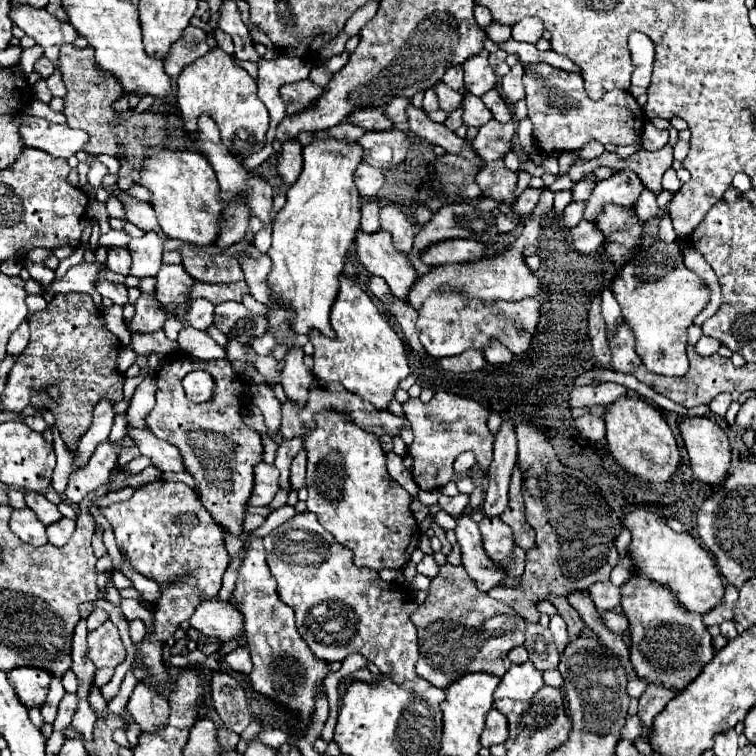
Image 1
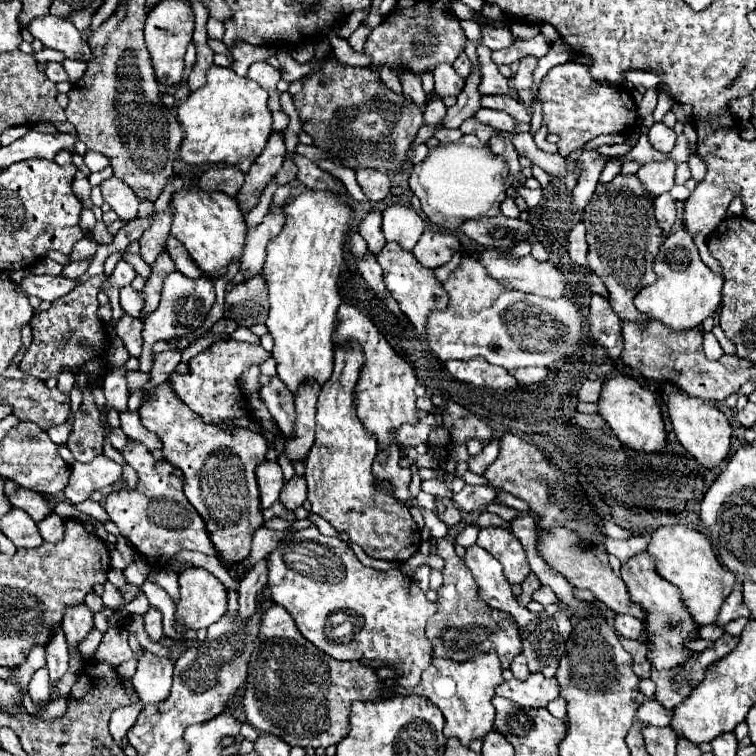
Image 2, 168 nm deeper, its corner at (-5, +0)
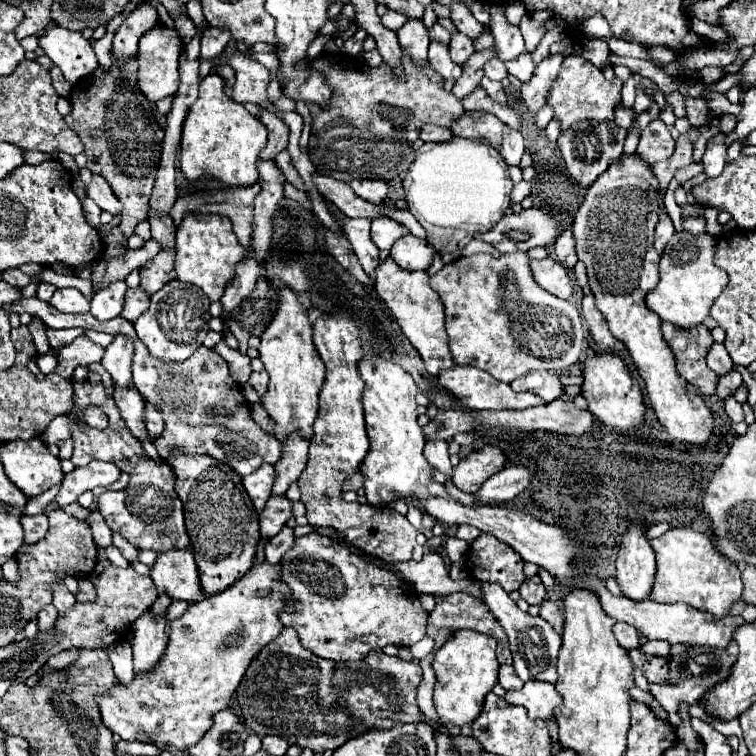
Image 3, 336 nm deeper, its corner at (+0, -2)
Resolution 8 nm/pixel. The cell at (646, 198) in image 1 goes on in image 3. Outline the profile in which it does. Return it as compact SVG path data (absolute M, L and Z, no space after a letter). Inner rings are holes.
M661 214L661 216L659 216L657 230L655 230L655 250L657 250L659 254L663 254L663 250L665 250L667 242L669 242L669 238L673 236L673 232L675 232L675 228L673 228L671 218L669 218L667 214Z

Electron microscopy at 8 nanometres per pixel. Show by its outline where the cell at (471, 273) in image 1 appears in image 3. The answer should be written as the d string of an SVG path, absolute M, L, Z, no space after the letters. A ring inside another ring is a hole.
M545 258L542 260L531 260L533 276L537 278L537 284L545 288L549 294L557 298L569 298L573 294L573 284L569 278L569 272L555 260Z

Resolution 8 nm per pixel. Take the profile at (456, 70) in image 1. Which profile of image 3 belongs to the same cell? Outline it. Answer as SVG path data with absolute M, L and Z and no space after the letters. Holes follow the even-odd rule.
M453 32L451 34L451 42L449 42L449 48L451 48L451 58L457 62L457 64L463 64L475 50L473 50L473 40L459 34L459 32Z

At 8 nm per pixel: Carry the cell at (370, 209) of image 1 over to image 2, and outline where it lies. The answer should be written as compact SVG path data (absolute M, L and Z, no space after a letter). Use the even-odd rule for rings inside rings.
M372 210L360 224L360 234L368 242L368 248L372 254L380 252L380 248L386 244L386 238L382 234L382 212Z

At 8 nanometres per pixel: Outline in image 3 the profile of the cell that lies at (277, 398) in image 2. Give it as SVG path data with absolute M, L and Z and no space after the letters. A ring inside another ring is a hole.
M261 370L261 372L253 372L251 378L249 378L249 384L257 390L257 394L263 394L265 392L265 386L267 386L269 378L267 378L267 372Z

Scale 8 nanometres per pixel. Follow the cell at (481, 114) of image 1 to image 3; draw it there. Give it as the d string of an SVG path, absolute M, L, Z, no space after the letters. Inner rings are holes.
M509 126L503 128L503 146L501 146L501 156L509 166L519 166L521 156L523 156L523 136L519 130L511 130Z

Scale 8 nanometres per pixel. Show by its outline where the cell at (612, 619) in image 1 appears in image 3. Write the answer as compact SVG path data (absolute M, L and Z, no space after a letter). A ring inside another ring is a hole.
M617 622L615 624L615 638L625 650L639 648L639 632L633 626L625 624L625 622Z

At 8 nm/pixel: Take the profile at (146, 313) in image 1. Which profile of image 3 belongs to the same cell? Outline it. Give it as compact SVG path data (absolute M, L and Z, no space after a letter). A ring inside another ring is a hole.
M163 248L153 260L149 260L145 266L139 268L141 286L149 294L155 294L159 288L163 288L167 282L175 278L173 258L175 258L175 248Z

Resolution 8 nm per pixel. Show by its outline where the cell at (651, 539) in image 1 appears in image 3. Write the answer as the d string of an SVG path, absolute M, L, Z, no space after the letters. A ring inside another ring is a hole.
M673 528L663 536L651 540L651 546L657 554L657 574L653 590L649 594L653 602L687 602L697 610L705 610L715 618L723 618L741 598L743 584L737 564L727 560L707 534L691 528Z

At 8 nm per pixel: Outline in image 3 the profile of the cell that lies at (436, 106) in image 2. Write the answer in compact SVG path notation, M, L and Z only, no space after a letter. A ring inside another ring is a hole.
M423 126L419 138L423 142L447 142L449 138L453 138L453 132L445 126Z

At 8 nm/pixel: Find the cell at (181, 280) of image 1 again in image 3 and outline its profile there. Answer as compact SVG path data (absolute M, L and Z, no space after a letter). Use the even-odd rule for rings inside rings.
M173 280L151 296L149 310L141 314L133 326L135 326L137 338L147 346L153 358L159 358L165 362L177 362L177 360L189 358L193 350L201 346L201 342L209 332L209 320L211 320L209 300L205 298L205 294L201 294L197 286L189 286Z

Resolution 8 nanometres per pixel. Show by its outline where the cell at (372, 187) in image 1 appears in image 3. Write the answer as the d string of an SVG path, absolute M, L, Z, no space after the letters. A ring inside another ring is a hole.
M357 180L351 182L351 188L359 198L373 204L381 204L387 196L387 182L381 180Z

